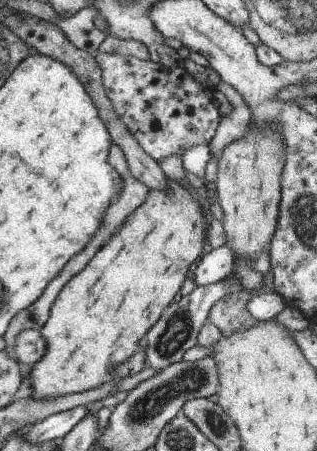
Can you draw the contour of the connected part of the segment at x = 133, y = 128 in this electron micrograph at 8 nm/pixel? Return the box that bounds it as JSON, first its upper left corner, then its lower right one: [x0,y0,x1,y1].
[94,53,221,163]

